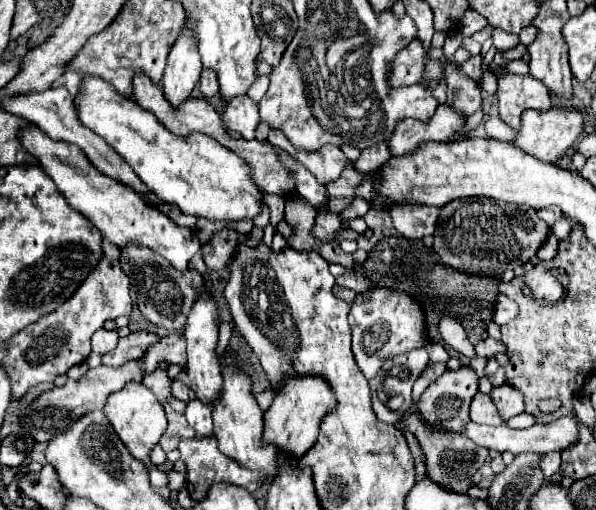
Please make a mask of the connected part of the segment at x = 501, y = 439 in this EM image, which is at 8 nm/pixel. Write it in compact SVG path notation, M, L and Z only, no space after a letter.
M566 416L560 418L558 422L550 422L550 424L534 424L530 428L524 430L512 430L506 424L500 426L482 426L482 424L474 424L468 422L464 426L464 434L478 446L484 446L488 450L496 450L496 452L512 452L514 456L524 454L524 452L536 452L536 454L544 454L544 452L560 452L566 446L570 446L572 442L576 442L576 434L578 434L578 426L576 420Z

